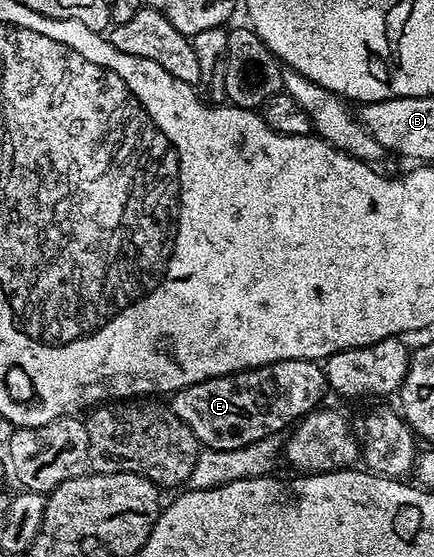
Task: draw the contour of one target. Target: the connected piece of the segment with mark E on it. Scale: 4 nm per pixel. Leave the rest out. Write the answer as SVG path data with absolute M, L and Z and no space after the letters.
M279 360L180 388L171 393L170 407L204 448L225 452L283 433L283 428L291 429L323 401L320 399L328 391L325 369L317 361Z

